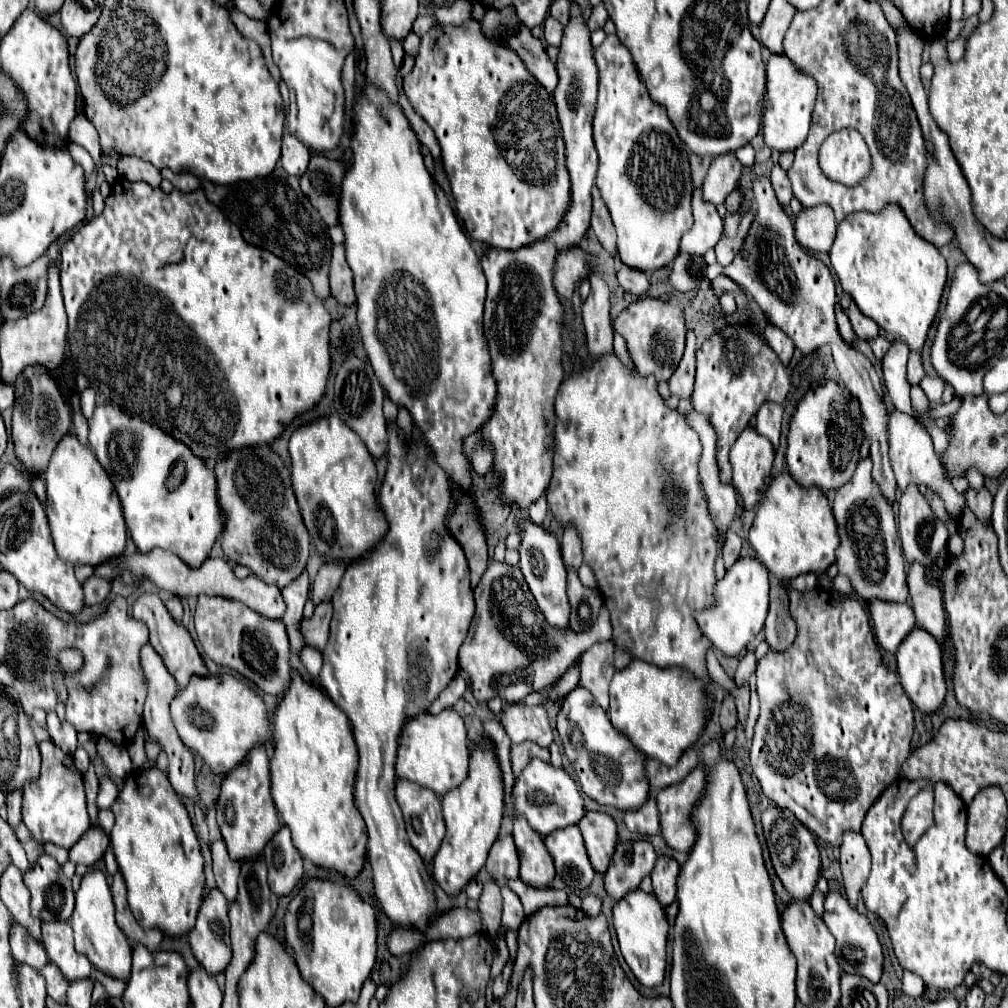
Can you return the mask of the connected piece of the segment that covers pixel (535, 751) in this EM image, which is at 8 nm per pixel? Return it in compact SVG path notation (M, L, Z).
M525 741L521 745L511 745L511 761L513 761L513 773L515 773L515 777L521 775L521 771L527 767L527 763L533 757L549 761L549 749L539 747L535 743L529 743L529 741Z

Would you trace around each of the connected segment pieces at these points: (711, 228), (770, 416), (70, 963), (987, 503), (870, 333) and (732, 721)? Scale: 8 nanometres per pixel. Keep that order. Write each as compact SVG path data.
M701 191L693 193L693 227L681 237L681 251L703 257L723 233L723 221L715 205L701 199Z
M757 411L755 415L755 429L771 441L773 449L779 447L781 419L783 419L783 411Z
M47 921L41 923L41 931L43 931L43 947L49 955L49 959L63 971L67 981L75 981L75 979L87 979L91 973L91 963L83 953L77 953L73 947L73 931L71 925L67 921Z
M985 487L979 491L969 489L965 493L965 499L967 499L967 507L977 515L977 519L983 519L987 525L991 525L991 503L993 503L991 493Z
M855 303L849 305L847 315L849 315L851 327L853 327L857 339L861 339L861 341L869 341L869 339L875 339L875 337L879 335L879 325L877 325L873 319L867 319L867 317L855 307Z
M731 695L725 697L725 701L721 705L719 719L721 719L721 729L723 731L729 731L729 729L733 729L737 725L737 709L735 709L735 701L733 701Z

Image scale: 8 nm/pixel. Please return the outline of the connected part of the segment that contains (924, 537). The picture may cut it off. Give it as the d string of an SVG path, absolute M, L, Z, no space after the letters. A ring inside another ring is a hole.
M909 485L899 501L899 537L901 537L901 549L909 563L921 563L921 565L933 565L939 551L947 545L947 527L937 523L937 517L933 515L929 501L919 493L917 485Z

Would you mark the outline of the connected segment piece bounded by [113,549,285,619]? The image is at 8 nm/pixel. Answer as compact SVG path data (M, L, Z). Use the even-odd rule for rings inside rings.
M153 549L149 553L133 553L129 557L119 557L113 561L115 565L125 565L127 569L121 571L121 579L125 583L131 583L135 579L135 575L143 575L143 579L155 583L161 591L181 597L181 595L221 595L221 597L229 597L235 601L245 603L247 607L251 607L253 611L259 611L259 615L267 617L267 619L281 619L285 613L285 599L279 591L277 585L265 585L263 581L259 581L255 575L247 575L245 579L237 579L231 571L231 565L221 559L221 557L207 557L203 561L201 567L191 569L189 565L185 565L177 555L173 555L171 551L161 551L161 549Z

